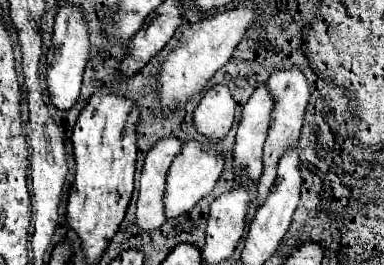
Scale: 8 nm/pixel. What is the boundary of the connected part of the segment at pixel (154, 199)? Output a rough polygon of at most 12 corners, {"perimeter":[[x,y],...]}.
{"perimeter":[[157,140],[139,180],[137,224],[165,222],[165,180],[183,142]]}

